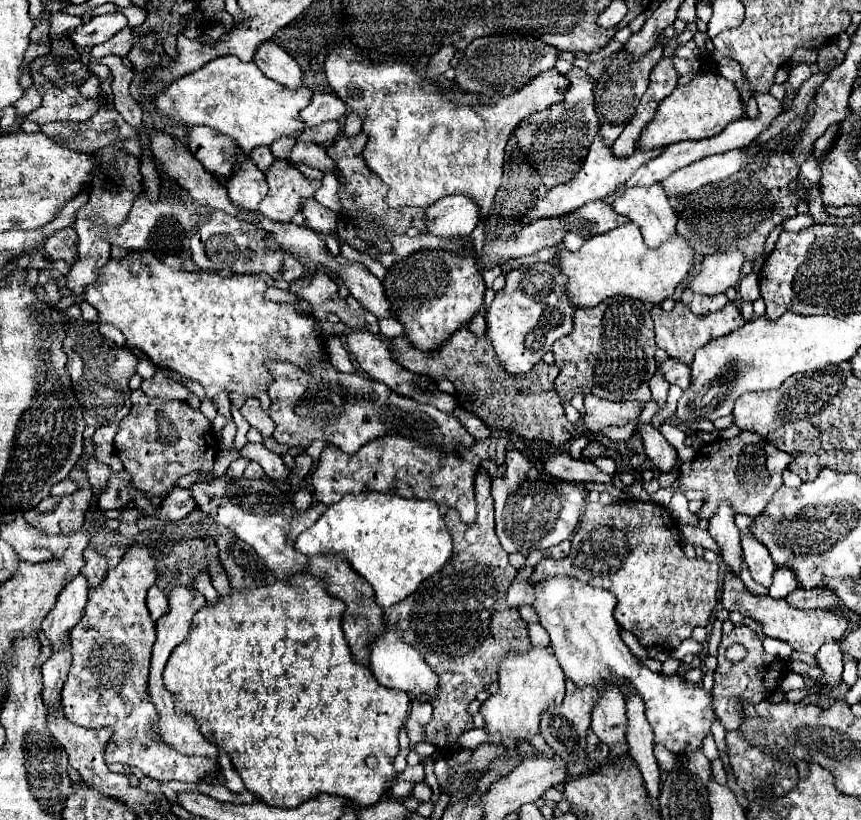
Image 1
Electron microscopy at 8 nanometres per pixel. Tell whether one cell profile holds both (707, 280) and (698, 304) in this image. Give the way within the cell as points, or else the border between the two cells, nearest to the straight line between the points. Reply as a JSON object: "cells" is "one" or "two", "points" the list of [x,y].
{"cells":"two","points":[[686,285],[689,288],[691,288],[693,292],[698,292],[702,295],[714,296],[720,293],[725,293]]}

